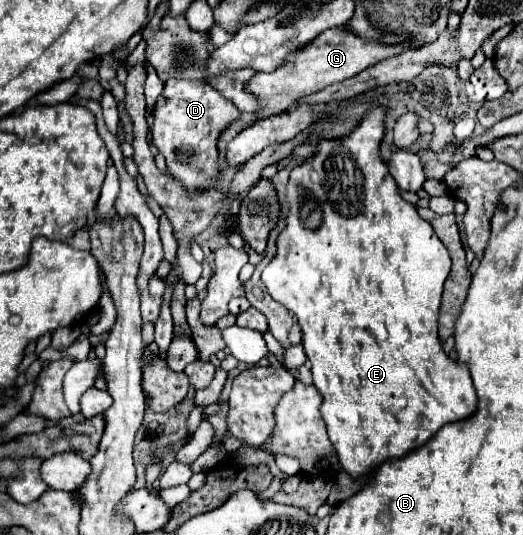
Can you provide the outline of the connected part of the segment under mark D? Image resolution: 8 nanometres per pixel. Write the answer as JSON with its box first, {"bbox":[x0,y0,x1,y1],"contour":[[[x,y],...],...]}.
{"bbox":[153,80,241,190],"contour":[[[169,80],[165,82],[163,94],[157,98],[153,108],[153,142],[165,156],[167,168],[187,190],[215,188],[219,170],[219,136],[231,122],[241,116],[237,106],[227,98],[221,98],[219,90],[213,90],[207,82],[193,80]]]}

